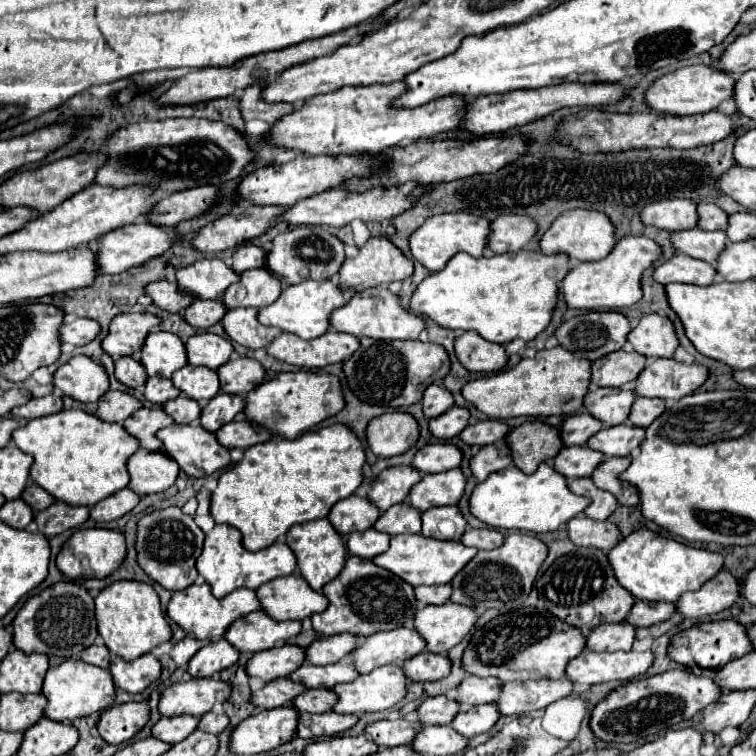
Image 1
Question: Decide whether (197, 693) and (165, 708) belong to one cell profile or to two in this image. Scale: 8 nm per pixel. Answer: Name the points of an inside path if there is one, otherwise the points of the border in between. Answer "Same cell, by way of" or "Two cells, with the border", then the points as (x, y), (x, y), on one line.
Same cell, by way of (181, 696)

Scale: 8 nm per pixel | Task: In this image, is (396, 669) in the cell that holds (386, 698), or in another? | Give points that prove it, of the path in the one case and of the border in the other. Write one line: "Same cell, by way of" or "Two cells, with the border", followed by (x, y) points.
Same cell, by way of (396, 679)

